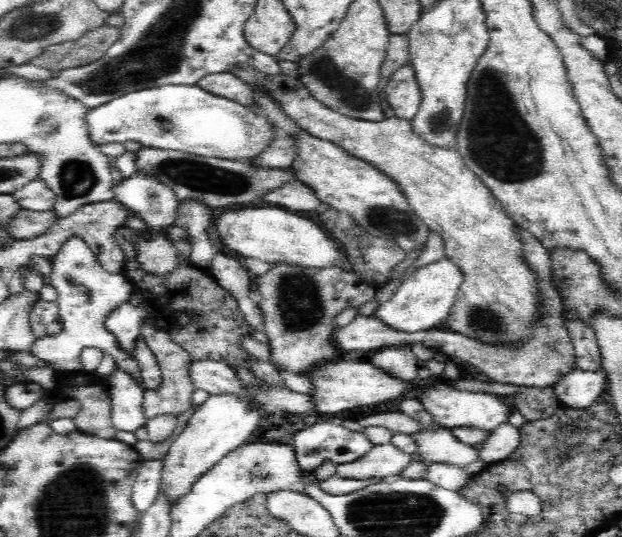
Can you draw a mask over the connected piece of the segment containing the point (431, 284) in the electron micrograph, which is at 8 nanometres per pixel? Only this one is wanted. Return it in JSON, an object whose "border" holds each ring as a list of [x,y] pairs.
{"border":[[[444,256],[439,261],[421,266],[403,281],[394,295],[378,307],[374,316],[395,331],[413,333],[440,327],[458,297],[462,281],[463,274],[459,266]]]}

